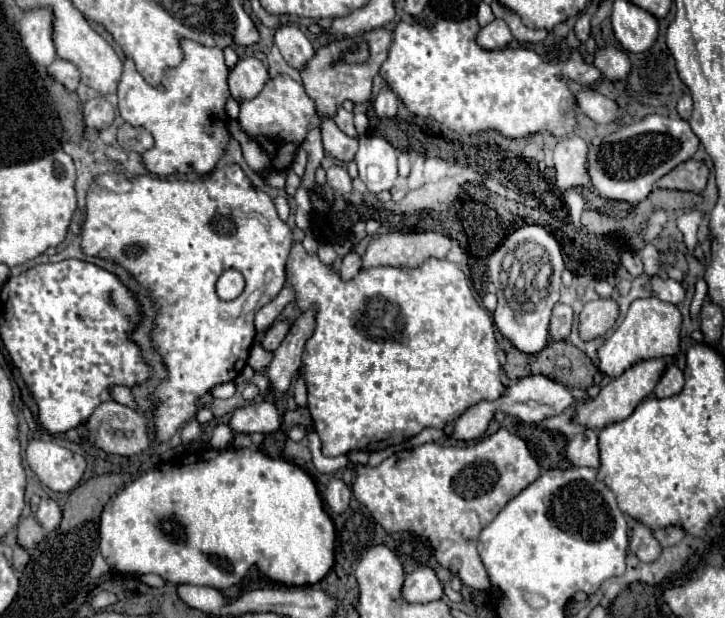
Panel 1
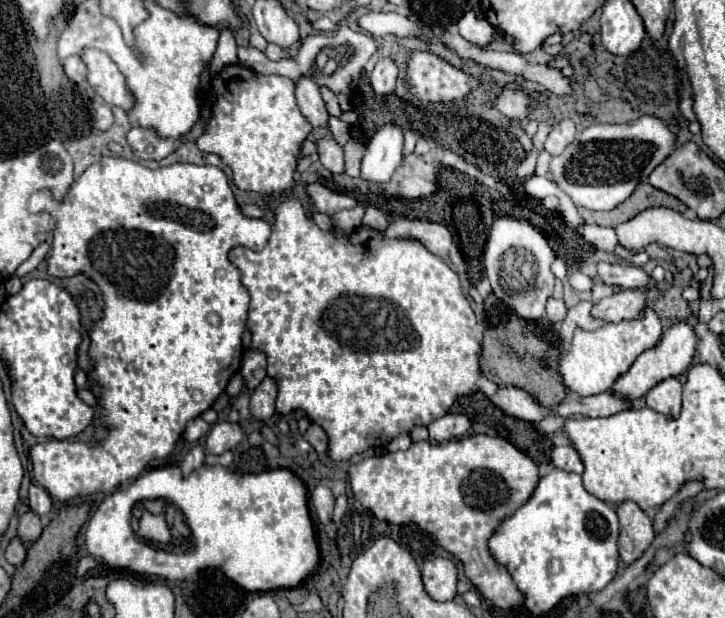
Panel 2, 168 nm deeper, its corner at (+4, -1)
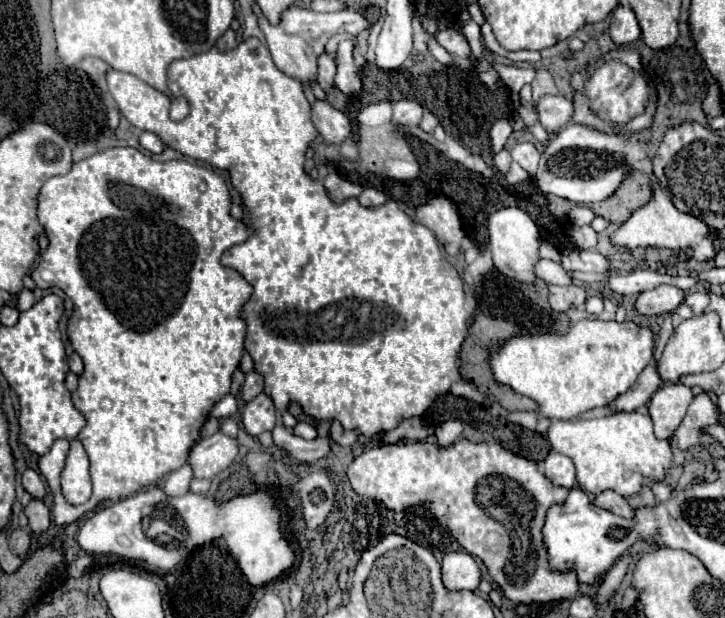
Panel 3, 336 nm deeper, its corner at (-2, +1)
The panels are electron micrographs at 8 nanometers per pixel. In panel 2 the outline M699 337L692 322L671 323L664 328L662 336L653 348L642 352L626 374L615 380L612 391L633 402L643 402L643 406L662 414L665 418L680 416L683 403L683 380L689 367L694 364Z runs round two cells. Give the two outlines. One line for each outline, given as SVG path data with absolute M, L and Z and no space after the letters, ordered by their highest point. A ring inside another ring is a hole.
M682 321L668 324L656 346L645 350L638 356L630 370L615 380L612 391L635 403L637 402L636 398L642 401L644 395L663 380L672 377L682 378L686 375L689 367L694 364L694 354L697 352L699 342L692 322Z
M667 378L644 395L643 406L662 414L665 418L680 416L683 403L682 378Z

